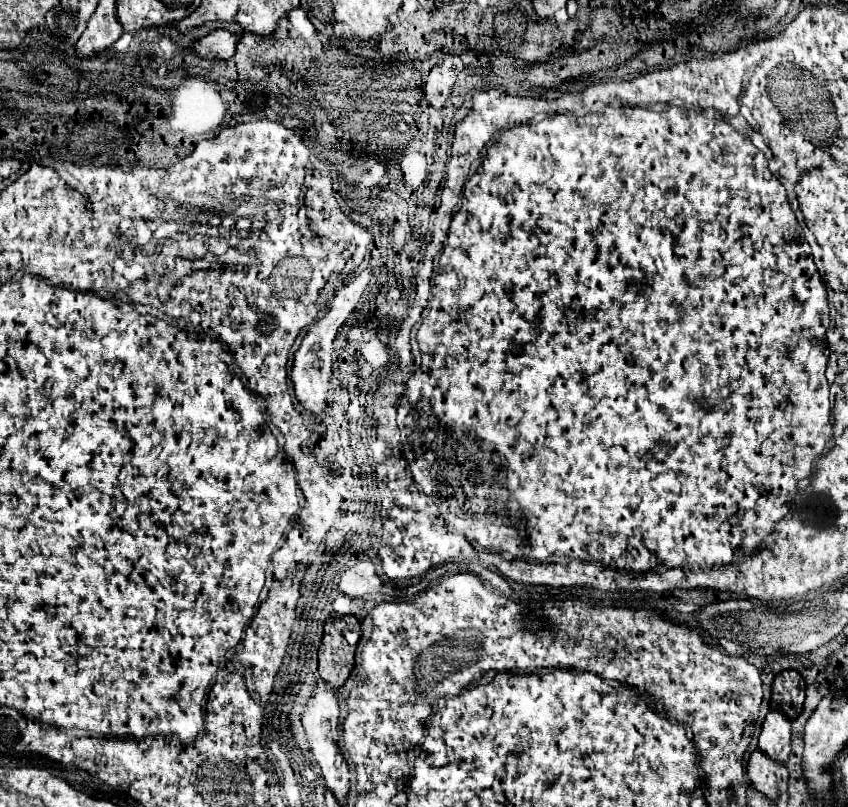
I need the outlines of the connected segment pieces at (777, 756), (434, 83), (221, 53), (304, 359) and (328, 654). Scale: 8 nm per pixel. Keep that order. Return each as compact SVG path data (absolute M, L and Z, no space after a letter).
M769 712L759 736L759 750L775 762L785 764L791 754L791 722L785 714Z
M449 54L445 58L443 64L435 66L429 76L427 76L427 82L423 86L423 92L425 92L425 98L427 102L433 106L433 108L443 108L447 98L451 96L451 88L455 84L455 78L457 74L463 70L463 62L457 54Z
M215 30L209 36L205 36L203 40L195 42L195 50L197 50L197 56L201 56L201 58L227 60L235 54L237 40L239 38L227 30Z
M335 296L331 308L325 312L323 318L319 318L315 324L311 324L309 332L305 334L299 350L295 352L295 362L291 370L291 380L295 384L295 396L303 404L303 408L315 416L323 412L323 406L327 402L327 392L333 376L333 342L337 338L339 326L345 322L345 296Z
M355 616L329 618L325 622L325 634L319 648L319 676L333 690L347 682L355 666L355 648L349 646L343 636L347 630L359 630L359 620Z

